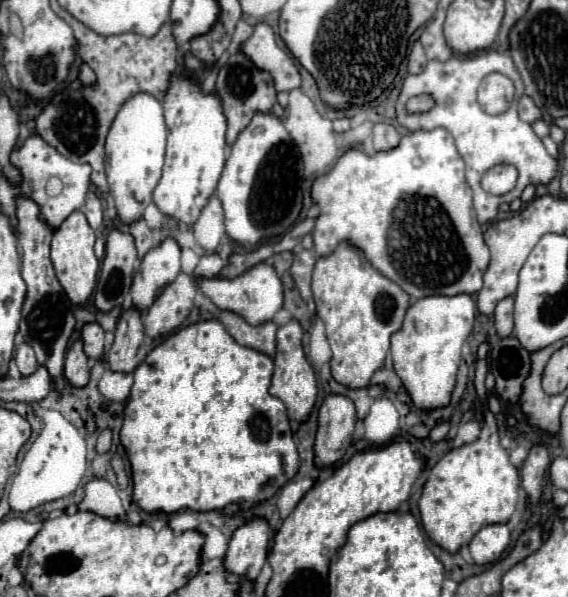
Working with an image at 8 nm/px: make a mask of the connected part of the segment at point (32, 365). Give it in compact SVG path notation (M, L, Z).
M22 343L16 351L16 363L18 363L18 369L20 373L26 377L26 375L32 375L36 369L38 369L38 361L36 361L36 355L34 355L34 349L28 345L28 343Z

